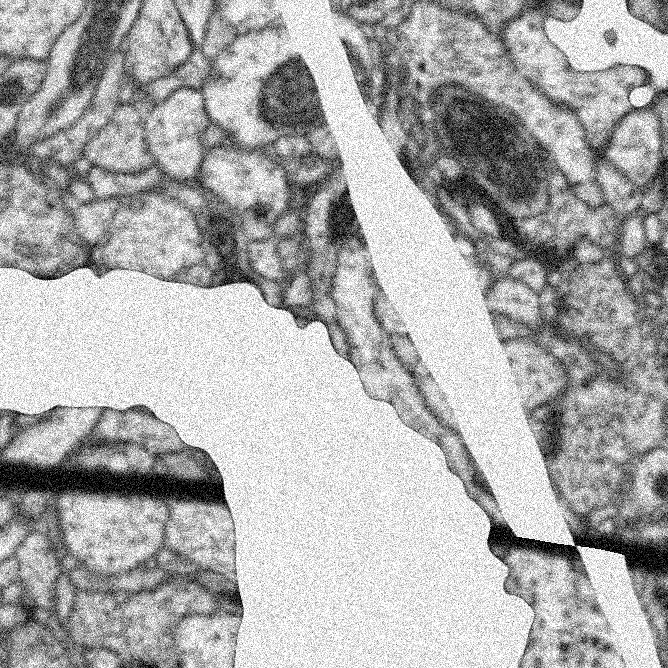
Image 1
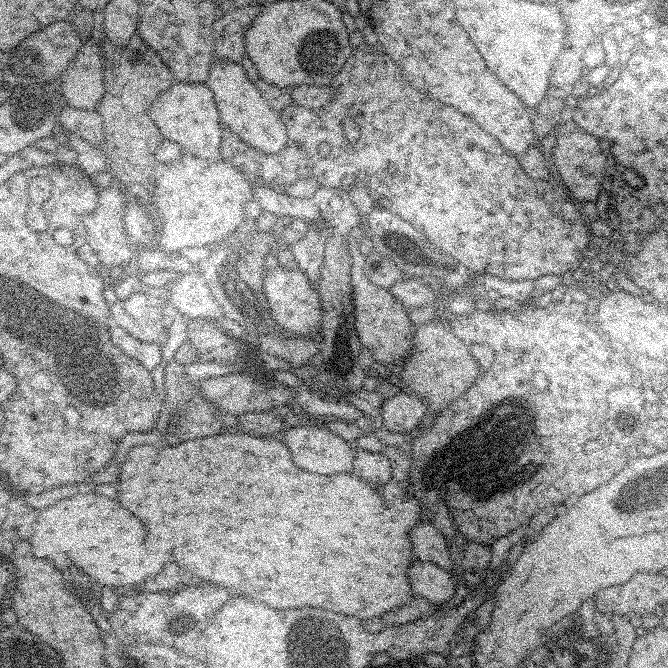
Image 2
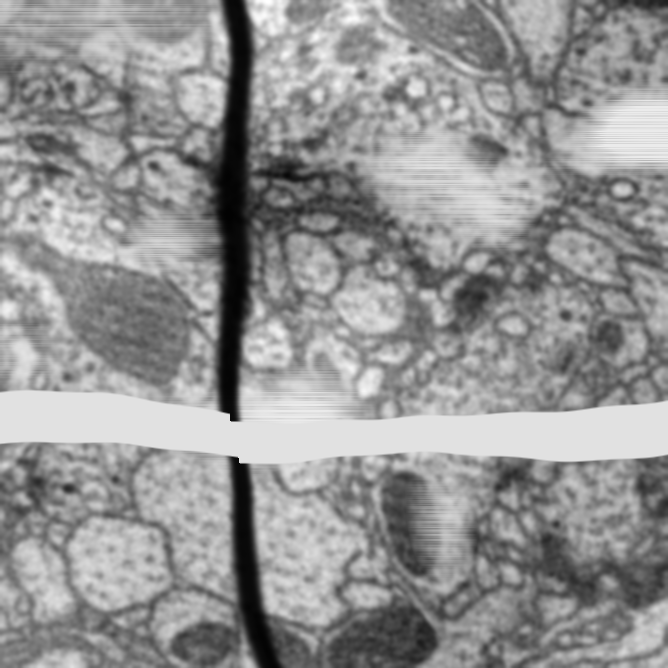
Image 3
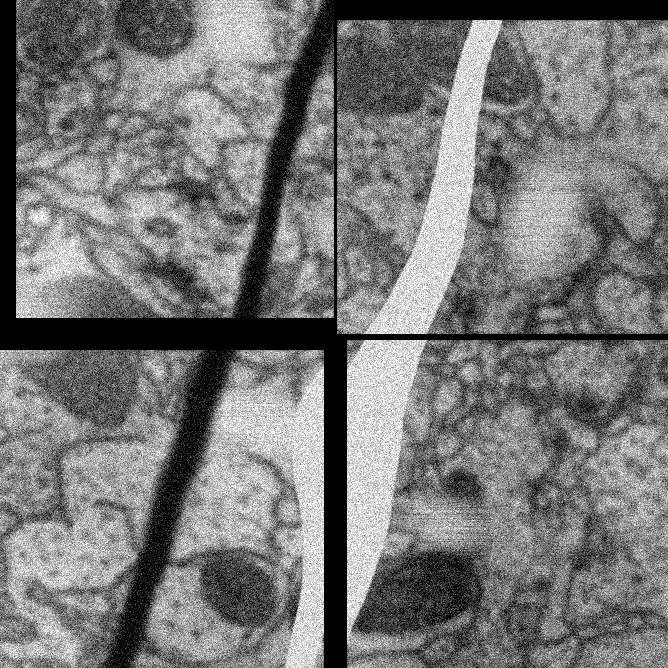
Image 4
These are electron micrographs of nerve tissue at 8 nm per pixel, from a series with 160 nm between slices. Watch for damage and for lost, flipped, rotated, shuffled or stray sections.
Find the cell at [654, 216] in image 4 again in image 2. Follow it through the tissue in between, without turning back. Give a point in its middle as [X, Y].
[581, 166]

